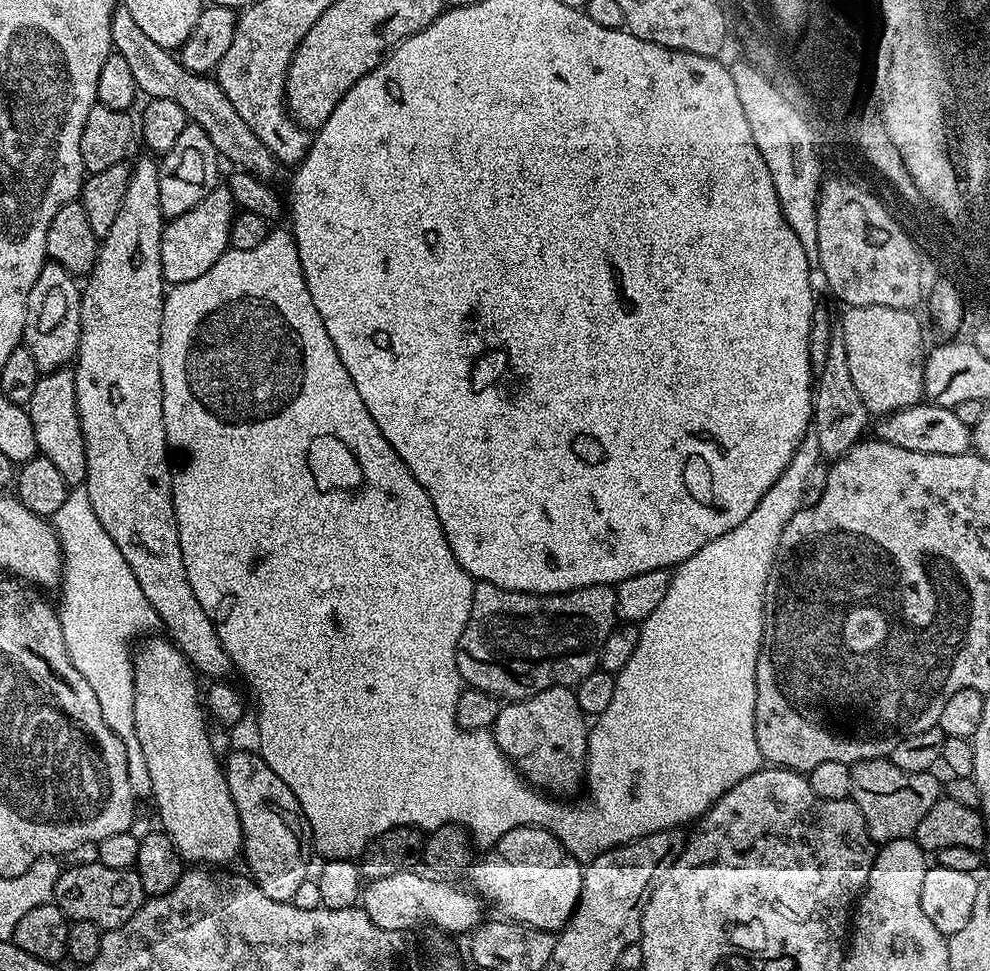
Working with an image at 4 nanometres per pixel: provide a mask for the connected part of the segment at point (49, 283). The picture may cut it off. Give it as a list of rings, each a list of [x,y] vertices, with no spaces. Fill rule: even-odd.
[[[55,262],[45,263],[44,269],[38,274],[38,282],[30,290],[30,298],[26,302],[26,322],[24,323],[23,347],[28,348],[40,374],[53,372],[71,365],[76,359],[76,351],[80,345],[80,293],[81,285],[77,277],[67,272]]]

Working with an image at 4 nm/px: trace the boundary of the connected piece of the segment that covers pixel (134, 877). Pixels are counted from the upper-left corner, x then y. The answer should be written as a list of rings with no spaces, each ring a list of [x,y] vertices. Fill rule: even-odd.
[[[98,862],[65,867],[56,880],[54,902],[72,920],[94,922],[101,930],[122,926],[138,911],[146,897],[140,875],[134,870],[110,870]]]

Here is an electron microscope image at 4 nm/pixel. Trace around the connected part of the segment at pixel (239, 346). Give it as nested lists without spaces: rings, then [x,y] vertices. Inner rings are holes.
[[[273,227],[269,231],[266,242],[261,242],[259,246],[254,246],[254,250],[238,250],[229,247],[228,251],[206,270],[206,274],[192,279],[191,282],[182,282],[181,284],[171,285],[167,289],[164,297],[164,313],[162,314],[162,342],[160,343],[160,369],[162,370],[162,418],[164,419],[164,429],[168,439],[168,447],[173,453],[180,455],[180,465],[175,465],[172,473],[172,501],[174,502],[174,514],[178,522],[178,538],[182,546],[182,562],[186,562],[186,578],[190,578],[190,586],[194,590],[194,598],[210,614],[210,622],[214,622],[214,630],[218,630],[218,638],[222,638],[222,646],[226,654],[230,654],[232,663],[237,673],[241,672],[246,679],[252,683],[252,688],[256,691],[256,704],[260,707],[260,717],[256,720],[256,728],[260,731],[260,745],[258,751],[260,757],[268,763],[270,770],[294,790],[294,798],[298,798],[300,809],[304,811],[304,819],[308,821],[308,830],[312,837],[312,847],[317,853],[321,852],[324,860],[351,860],[353,858],[363,857],[364,851],[368,848],[371,841],[377,840],[386,830],[391,828],[418,828],[421,830],[431,830],[442,826],[443,824],[461,824],[462,827],[471,834],[473,841],[477,845],[489,844],[495,846],[499,844],[500,839],[510,830],[515,828],[545,828],[560,841],[568,855],[575,856],[581,862],[587,862],[600,856],[603,852],[608,852],[611,848],[618,848],[622,844],[629,844],[632,840],[641,840],[643,836],[649,836],[655,832],[667,832],[669,830],[679,829],[679,824],[684,824],[687,820],[696,822],[703,817],[704,813],[716,803],[722,794],[729,792],[742,778],[754,774],[762,766],[760,751],[758,750],[758,738],[754,738],[754,702],[756,701],[756,663],[760,653],[760,643],[764,637],[764,587],[768,581],[768,576],[772,573],[772,563],[774,554],[778,550],[778,538],[782,538],[782,530],[790,518],[805,503],[804,491],[808,488],[808,479],[816,472],[816,463],[822,460],[818,438],[815,434],[806,434],[801,438],[800,445],[796,447],[796,453],[792,456],[792,461],[782,470],[778,482],[770,486],[770,490],[758,502],[758,506],[739,526],[734,526],[734,530],[722,534],[722,538],[714,538],[698,550],[686,562],[676,565],[671,573],[666,598],[662,598],[662,603],[654,609],[654,614],[646,618],[644,623],[639,625],[640,637],[638,638],[638,650],[634,650],[630,662],[622,666],[622,670],[615,673],[616,685],[614,686],[614,702],[610,702],[610,707],[600,715],[600,717],[591,725],[588,734],[588,759],[586,761],[586,788],[588,784],[588,800],[580,800],[577,804],[563,804],[563,799],[553,798],[543,791],[537,790],[529,784],[519,772],[516,771],[513,761],[502,754],[498,746],[496,737],[491,731],[467,732],[460,728],[456,721],[456,707],[458,706],[459,696],[462,691],[462,681],[460,671],[456,665],[456,647],[462,638],[462,630],[466,630],[466,622],[470,618],[472,609],[472,590],[474,581],[472,576],[462,570],[458,558],[454,558],[454,550],[450,550],[450,542],[442,530],[442,522],[438,522],[438,514],[430,502],[428,492],[422,490],[420,483],[410,474],[406,462],[398,458],[398,454],[382,438],[382,430],[370,418],[370,410],[366,410],[366,402],[362,402],[362,397],[358,394],[354,382],[350,382],[350,374],[346,374],[346,366],[342,366],[342,358],[338,358],[338,350],[334,350],[334,342],[330,342],[330,334],[326,334],[326,326],[318,314],[318,306],[314,306],[314,298],[310,298],[310,290],[306,286],[306,278],[302,274],[302,262],[298,258],[298,246],[296,239],[292,237],[291,231]]]

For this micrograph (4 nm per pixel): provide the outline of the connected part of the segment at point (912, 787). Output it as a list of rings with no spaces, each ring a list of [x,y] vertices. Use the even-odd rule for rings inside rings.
[[[888,758],[860,760],[851,765],[851,770],[850,798],[858,806],[870,838],[880,846],[909,839],[918,822],[926,818],[930,806],[942,796],[941,781],[936,781],[932,772],[907,772],[894,766]]]

